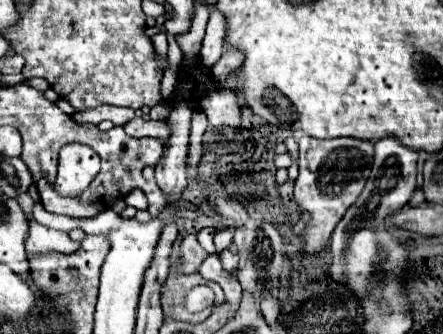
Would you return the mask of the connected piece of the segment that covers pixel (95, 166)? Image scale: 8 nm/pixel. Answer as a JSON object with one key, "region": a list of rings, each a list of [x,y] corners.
{"region":[[[84,144],[62,146],[58,156],[58,176],[54,190],[64,196],[77,196],[83,192],[101,168],[98,154]]]}

